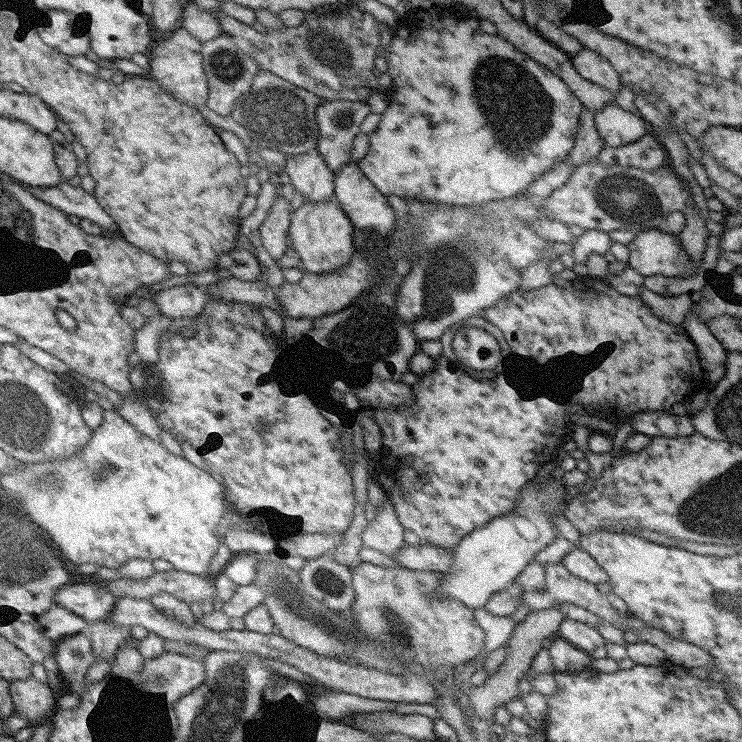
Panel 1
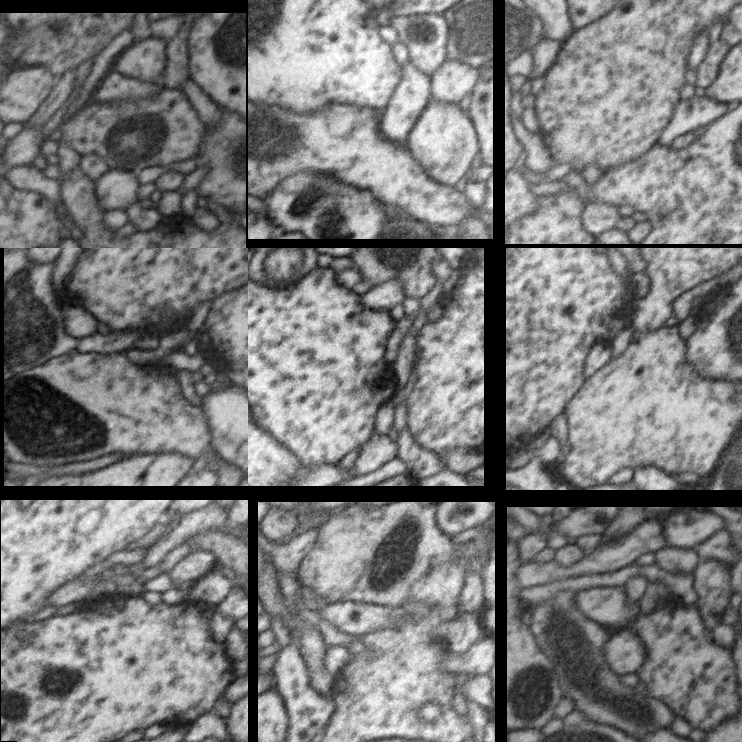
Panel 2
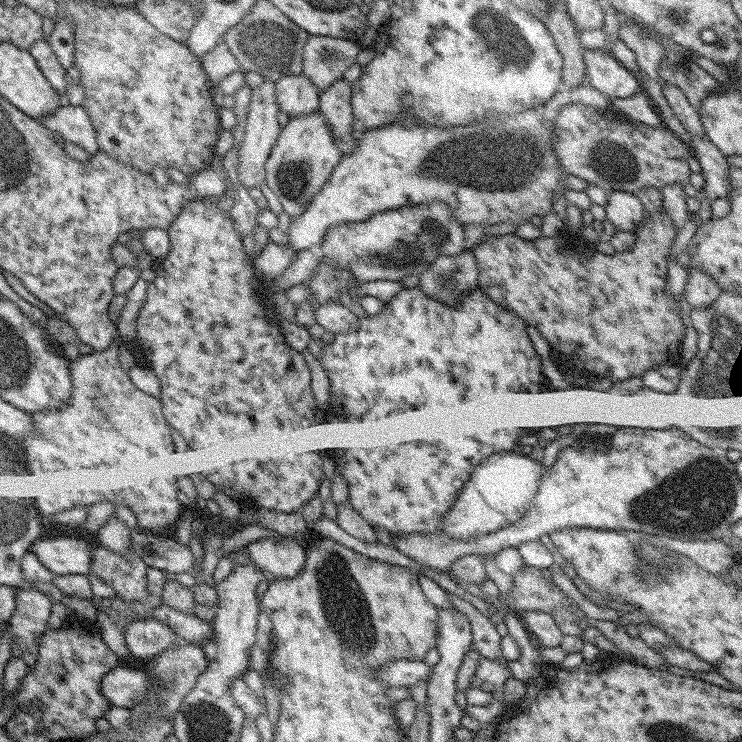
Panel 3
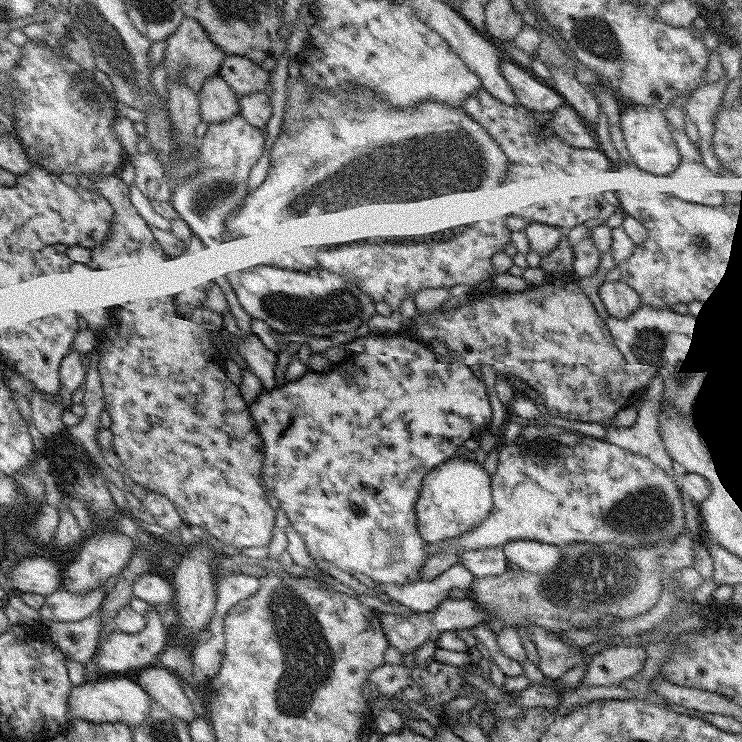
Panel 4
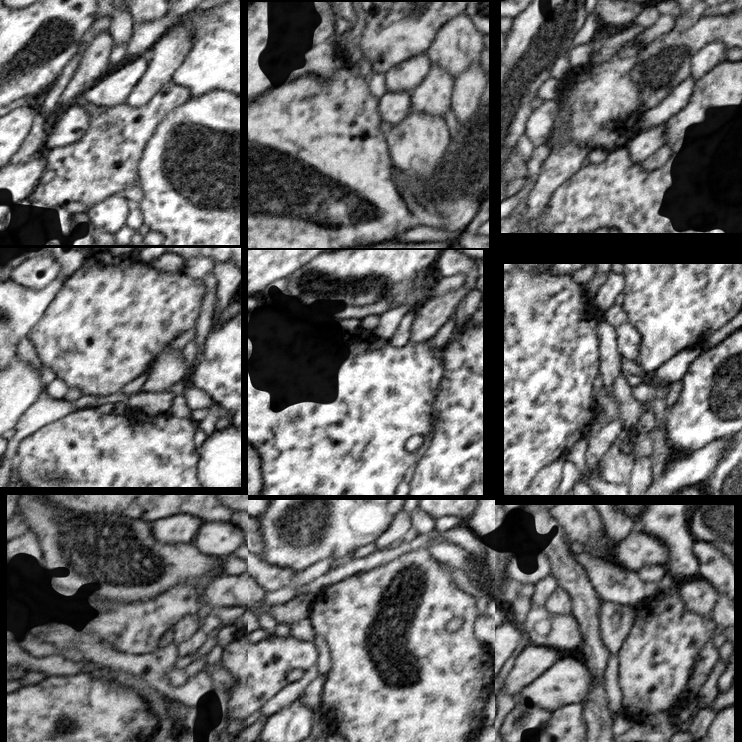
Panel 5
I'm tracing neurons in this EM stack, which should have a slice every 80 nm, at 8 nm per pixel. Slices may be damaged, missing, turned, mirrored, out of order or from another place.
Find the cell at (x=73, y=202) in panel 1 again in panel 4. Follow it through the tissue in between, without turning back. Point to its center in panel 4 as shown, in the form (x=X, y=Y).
(x=6, y=151)

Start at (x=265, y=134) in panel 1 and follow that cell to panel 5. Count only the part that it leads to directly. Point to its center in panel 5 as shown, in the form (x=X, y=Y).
(x=459, y=43)

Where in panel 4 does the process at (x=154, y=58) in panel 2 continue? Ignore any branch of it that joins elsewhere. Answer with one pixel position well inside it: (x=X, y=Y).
(x=531, y=94)

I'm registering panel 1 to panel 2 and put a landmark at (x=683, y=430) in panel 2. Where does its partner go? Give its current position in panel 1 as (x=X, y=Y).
(x=101, y=518)

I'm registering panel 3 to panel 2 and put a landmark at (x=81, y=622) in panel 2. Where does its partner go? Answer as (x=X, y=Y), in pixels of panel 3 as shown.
(x=647, y=679)

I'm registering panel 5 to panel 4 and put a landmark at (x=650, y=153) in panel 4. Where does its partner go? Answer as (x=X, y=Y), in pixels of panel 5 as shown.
(x=0, y=148)

